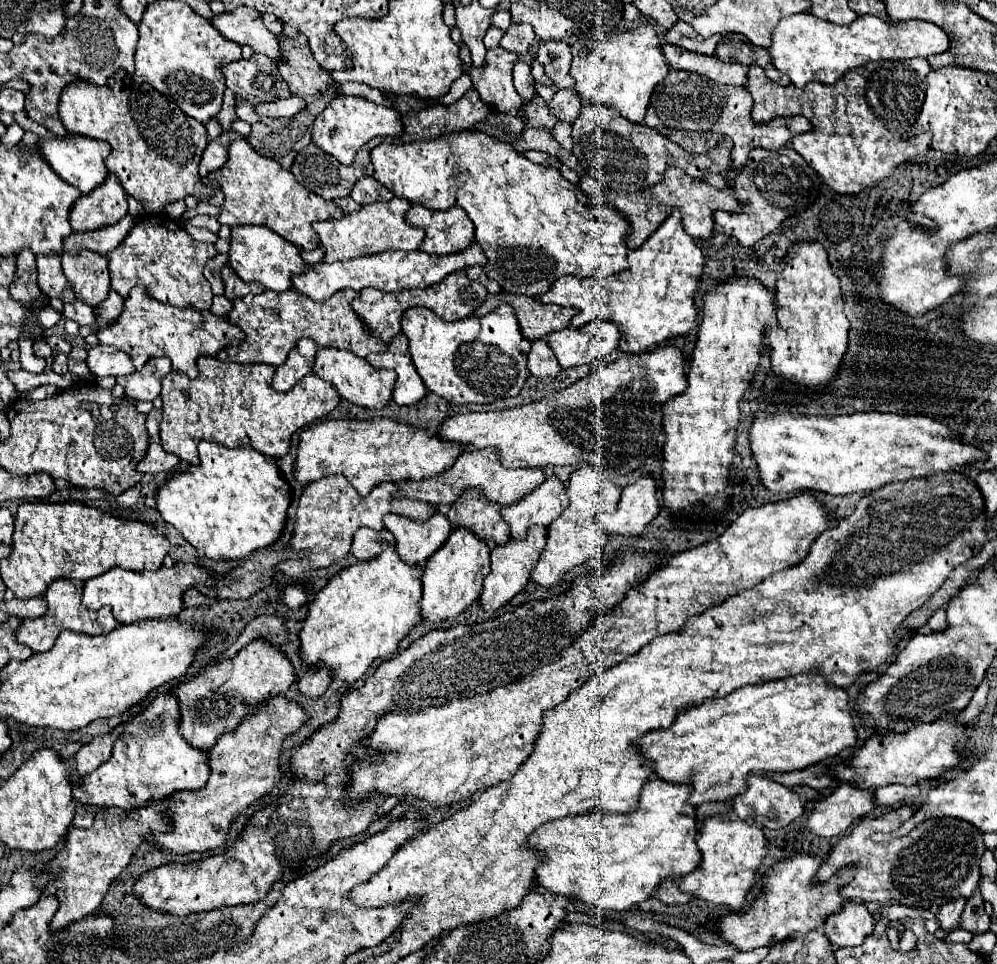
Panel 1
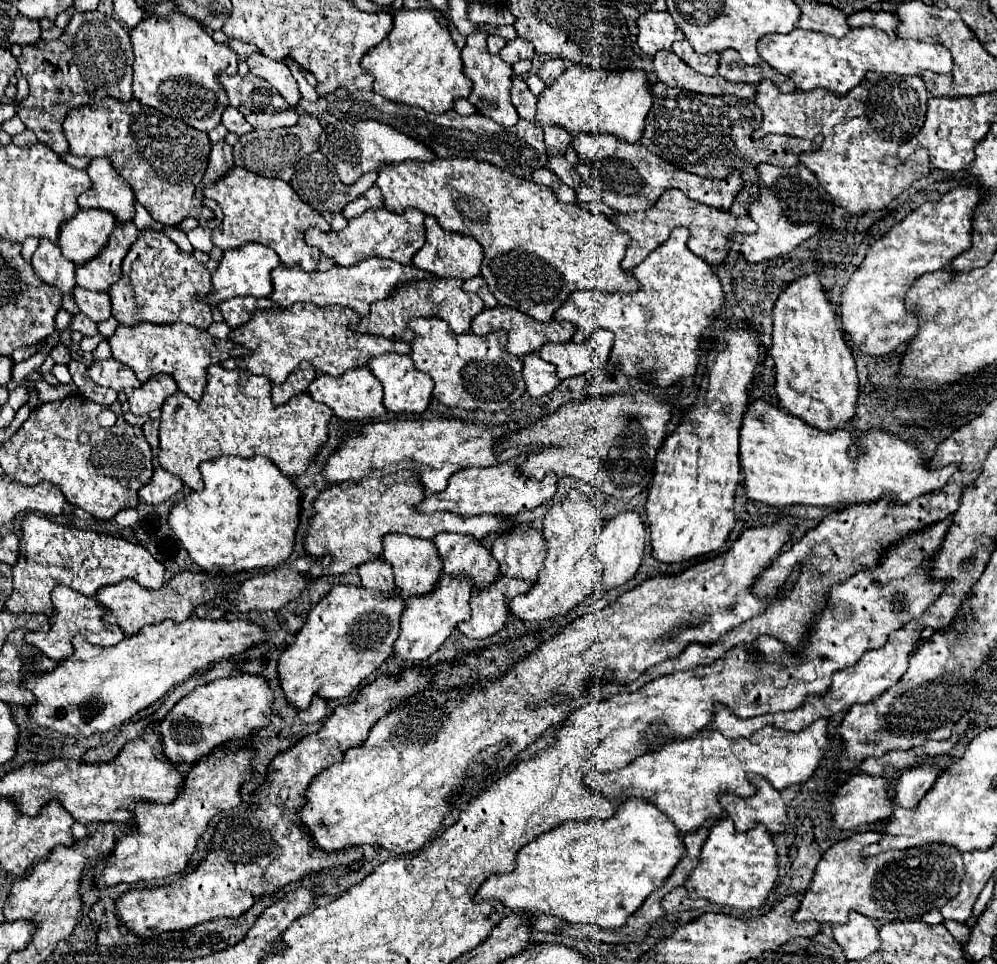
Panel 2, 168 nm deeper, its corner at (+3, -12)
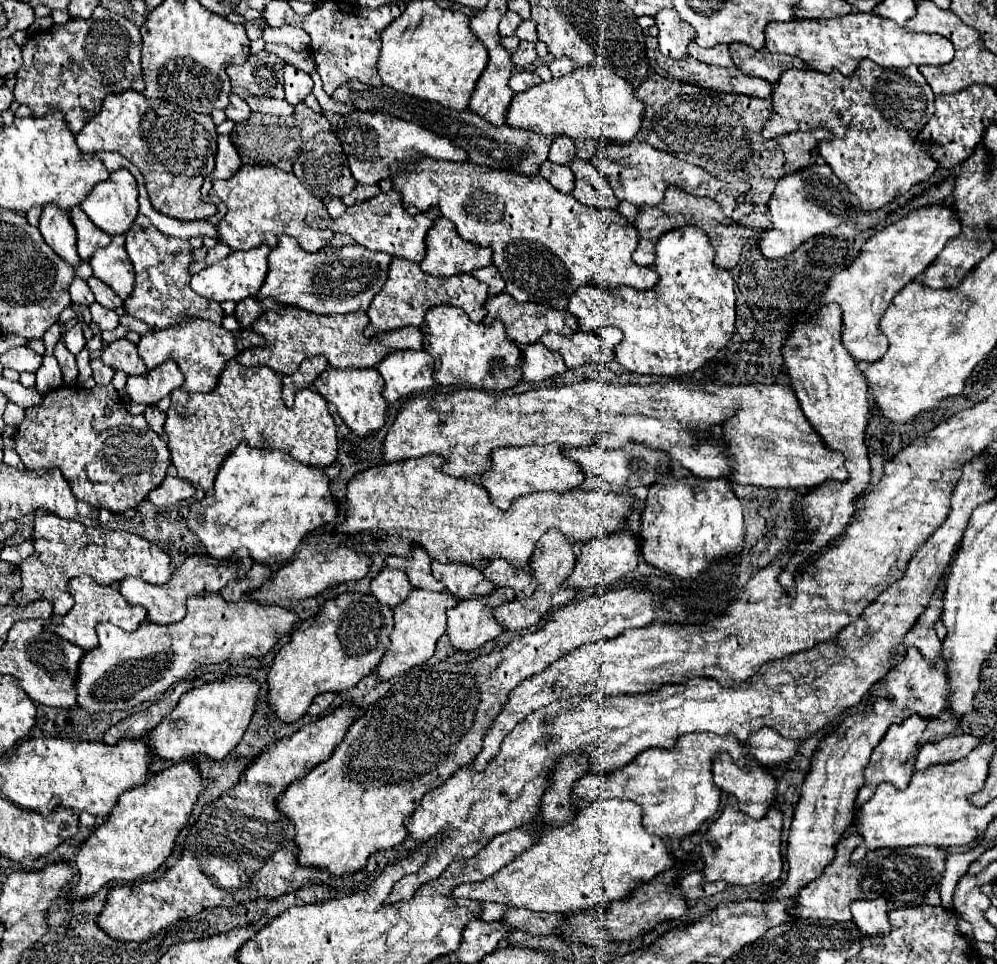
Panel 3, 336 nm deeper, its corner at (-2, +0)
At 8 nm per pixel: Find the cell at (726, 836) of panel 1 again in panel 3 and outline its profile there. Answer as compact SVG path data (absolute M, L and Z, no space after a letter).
M727 805L701 837L705 879L709 883L725 881L731 885L775 883L783 873L781 829L783 813L777 807L771 807L763 819L751 819L739 809Z

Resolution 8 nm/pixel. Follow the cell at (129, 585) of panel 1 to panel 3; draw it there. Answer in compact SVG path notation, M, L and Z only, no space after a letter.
M249 553L233 555L231 559L213 559L213 557L207 557L207 555L191 555L173 573L169 583L165 583L165 585L149 585L143 579L127 577L127 579L123 579L119 583L119 591L131 605L143 605L147 609L147 617L153 623L167 625L167 623L173 623L173 621L181 621L185 617L185 599L189 595L219 593L229 581L243 579L247 575L247 571L251 569L251 565L253 565L253 559L251 559Z

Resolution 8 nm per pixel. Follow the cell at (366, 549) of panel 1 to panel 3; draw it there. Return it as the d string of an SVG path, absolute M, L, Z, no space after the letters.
M385 567L371 583L371 595L391 609L401 605L407 599L409 591L411 591L411 585L399 569Z

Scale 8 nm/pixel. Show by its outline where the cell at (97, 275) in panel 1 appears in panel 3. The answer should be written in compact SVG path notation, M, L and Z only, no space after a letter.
M89 277L87 281L89 281L89 287L91 287L91 291L93 291L97 303L101 303L101 305L107 307L107 309L117 309L117 307L123 305L121 297L119 297L109 285L101 283L101 281L95 279L95 277Z

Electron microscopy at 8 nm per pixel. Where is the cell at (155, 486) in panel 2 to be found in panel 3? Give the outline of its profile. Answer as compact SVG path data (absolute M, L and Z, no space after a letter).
M167 477L157 489L149 493L149 501L153 505L177 505L181 501L187 501L195 495L195 487L179 477Z

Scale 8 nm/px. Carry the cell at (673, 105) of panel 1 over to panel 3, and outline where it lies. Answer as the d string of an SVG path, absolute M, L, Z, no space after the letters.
M661 75L647 77L637 89L635 97L645 105L643 127L637 133L637 141L643 141L659 151L667 151L677 159L693 163L705 169L709 175L721 175L723 171L731 173L731 181L749 181L753 193L753 205L767 205L773 197L777 179L781 179L781 171L773 171L773 139L763 139L761 131L769 119L769 99L731 95L705 91L697 85L671 81Z

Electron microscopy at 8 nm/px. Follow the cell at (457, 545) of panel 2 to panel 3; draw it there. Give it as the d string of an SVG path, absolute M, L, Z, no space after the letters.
M433 563L431 565L433 577L437 581L443 581L447 591L457 597L459 601L471 599L475 595L489 595L495 587L483 577L481 571L463 565L463 563Z

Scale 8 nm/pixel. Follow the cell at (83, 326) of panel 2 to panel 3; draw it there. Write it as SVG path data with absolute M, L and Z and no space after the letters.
M93 303L89 309L91 309L93 321L99 325L101 331L113 331L119 325L119 315L115 311L105 309L99 303Z

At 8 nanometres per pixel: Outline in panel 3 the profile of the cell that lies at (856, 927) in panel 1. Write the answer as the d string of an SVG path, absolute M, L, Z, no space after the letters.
M885 899L853 901L851 913L853 913L853 921L865 935L885 935L891 929L887 919Z

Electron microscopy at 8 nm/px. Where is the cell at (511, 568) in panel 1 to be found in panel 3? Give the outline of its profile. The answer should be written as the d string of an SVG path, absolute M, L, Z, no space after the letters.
M495 589L489 597L473 597L465 603L457 603L453 609L447 611L447 635L449 641L453 643L453 647L457 651L469 653L475 651L479 647L483 647L487 641L493 641L495 637L499 637L503 633L503 627L495 621L493 617L493 609L499 607L501 603L507 603L515 597L515 593L511 589Z

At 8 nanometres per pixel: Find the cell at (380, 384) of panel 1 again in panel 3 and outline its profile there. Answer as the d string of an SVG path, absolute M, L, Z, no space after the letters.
M327 367L315 383L315 391L323 395L323 399L335 407L337 415L345 421L345 425L361 439L373 437L387 421L387 401L381 397L383 379L375 369L335 369Z

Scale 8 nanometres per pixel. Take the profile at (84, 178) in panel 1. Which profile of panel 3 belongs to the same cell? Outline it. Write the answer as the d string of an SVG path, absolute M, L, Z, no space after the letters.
M119 169L115 173L111 173L111 177L107 181L97 183L91 193L85 197L85 201L81 203L81 209L89 215L89 219L107 235L119 235L119 233L127 233L129 227L133 225L137 213L139 213L139 203L137 203L137 181L135 177L127 171L127 169Z

